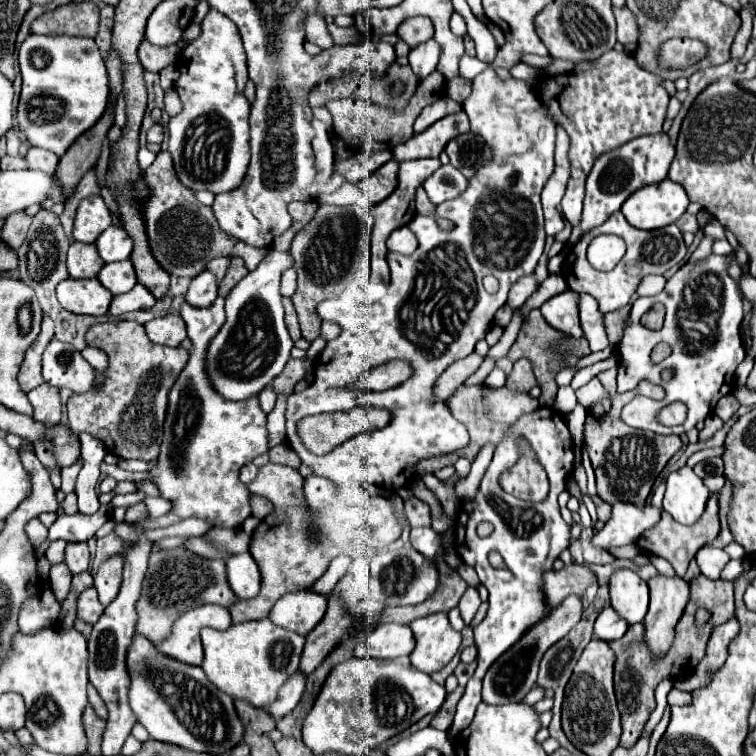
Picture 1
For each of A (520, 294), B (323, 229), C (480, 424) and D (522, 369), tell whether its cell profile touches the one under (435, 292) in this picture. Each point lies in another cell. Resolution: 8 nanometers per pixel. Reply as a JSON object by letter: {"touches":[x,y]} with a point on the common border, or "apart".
{"A":{"touches":[515,283]},"B":{"touches":[317,313]},"C":{"touches":[452,452]},"D":"apart"}

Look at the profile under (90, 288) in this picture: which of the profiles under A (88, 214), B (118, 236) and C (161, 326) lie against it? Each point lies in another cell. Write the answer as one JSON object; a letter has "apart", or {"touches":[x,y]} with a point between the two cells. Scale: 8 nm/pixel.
{"A":"apart","B":"apart","C":"apart"}

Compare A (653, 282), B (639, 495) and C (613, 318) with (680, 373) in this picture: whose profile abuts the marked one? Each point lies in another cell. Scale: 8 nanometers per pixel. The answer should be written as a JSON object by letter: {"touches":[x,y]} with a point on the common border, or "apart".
{"A":{"touches":[657,293]},"B":{"touches":[640,428]},"C":{"touches":[625,325]}}

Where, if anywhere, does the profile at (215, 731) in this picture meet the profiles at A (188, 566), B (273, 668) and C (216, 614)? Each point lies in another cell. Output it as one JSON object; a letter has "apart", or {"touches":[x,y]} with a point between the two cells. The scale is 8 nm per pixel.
{"A":{"touches":[147,639]},"B":{"touches":[214,684]},"C":{"touches":[175,659]}}

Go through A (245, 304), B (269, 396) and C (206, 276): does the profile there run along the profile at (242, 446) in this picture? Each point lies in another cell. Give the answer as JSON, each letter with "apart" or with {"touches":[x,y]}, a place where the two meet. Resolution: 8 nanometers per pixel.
{"A":{"touches":[204,364]},"B":{"touches":[260,406]},"C":{"touches":[198,306]}}

